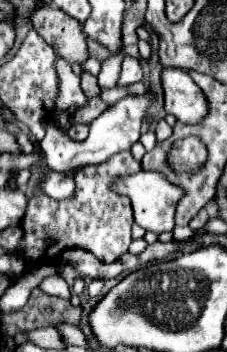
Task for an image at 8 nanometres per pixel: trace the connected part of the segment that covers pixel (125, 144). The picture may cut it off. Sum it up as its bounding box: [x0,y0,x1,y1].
[40,92,152,174]

